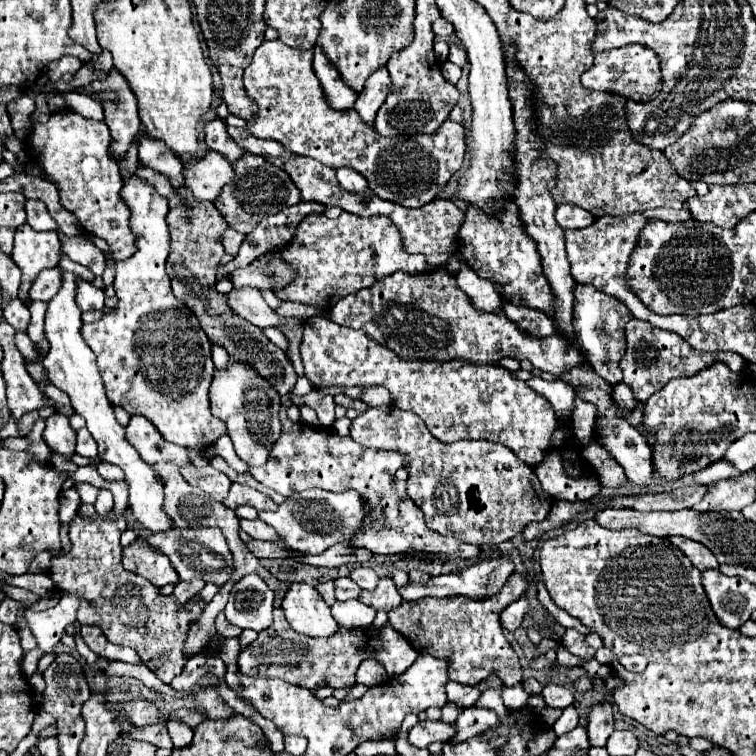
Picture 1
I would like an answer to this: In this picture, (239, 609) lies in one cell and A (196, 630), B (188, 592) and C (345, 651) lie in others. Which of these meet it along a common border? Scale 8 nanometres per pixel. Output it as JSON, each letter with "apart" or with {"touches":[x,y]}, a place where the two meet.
{"A":{"touches":[227,599]},"B":"apart","C":{"touches":[271,621]}}

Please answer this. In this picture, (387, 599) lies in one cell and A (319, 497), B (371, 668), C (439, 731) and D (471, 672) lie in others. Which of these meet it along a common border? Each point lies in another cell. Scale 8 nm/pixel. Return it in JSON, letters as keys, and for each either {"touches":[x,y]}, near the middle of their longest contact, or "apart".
{"A":"apart","B":"apart","C":"apart","D":{"touches":[396,608]}}

